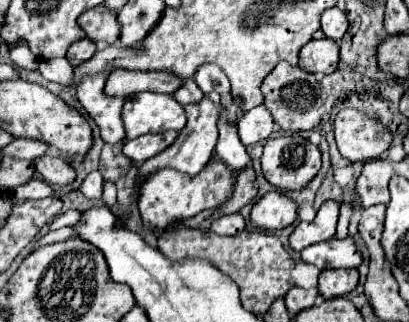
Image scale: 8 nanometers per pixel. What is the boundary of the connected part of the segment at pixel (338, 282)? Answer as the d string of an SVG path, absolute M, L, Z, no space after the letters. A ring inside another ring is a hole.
M328 268L320 274L318 290L328 300L328 298L338 298L352 292L356 284L358 284L356 268Z

